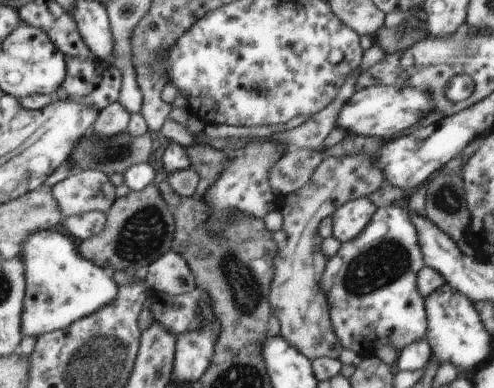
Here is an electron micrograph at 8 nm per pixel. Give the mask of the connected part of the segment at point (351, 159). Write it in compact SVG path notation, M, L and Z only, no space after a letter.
M363 153L340 158L324 156L312 178L300 190L285 195L279 207L287 239L273 259L269 303L280 321L280 335L311 361L320 357L338 359L343 349L331 324L330 308L320 286L328 258L322 253L323 238L318 234L318 225L325 218L332 218L335 210L346 202L369 197L381 189L387 181L374 160L373 156Z

